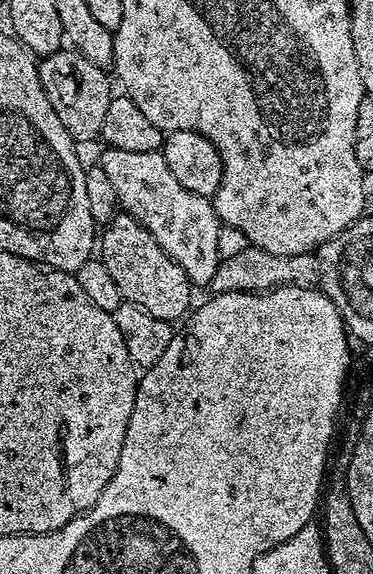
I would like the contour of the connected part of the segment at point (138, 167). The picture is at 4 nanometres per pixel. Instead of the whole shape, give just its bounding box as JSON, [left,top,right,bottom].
[98,147,221,286]

